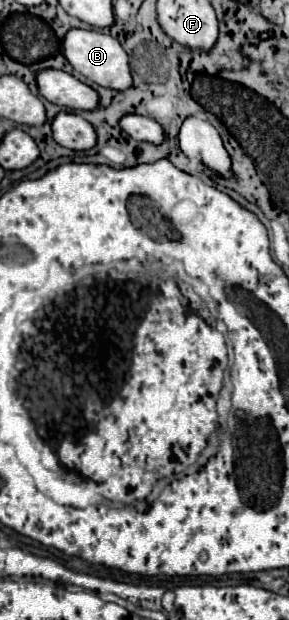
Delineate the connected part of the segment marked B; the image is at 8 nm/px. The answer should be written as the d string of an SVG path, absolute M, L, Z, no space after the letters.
M73 28L67 32L65 42L63 42L63 54L69 60L69 64L83 74L87 80L103 86L103 88L111 88L111 90L127 90L133 84L131 78L131 70L129 70L129 60L127 60L127 52L121 48L121 44L103 32L97 30L79 30Z

